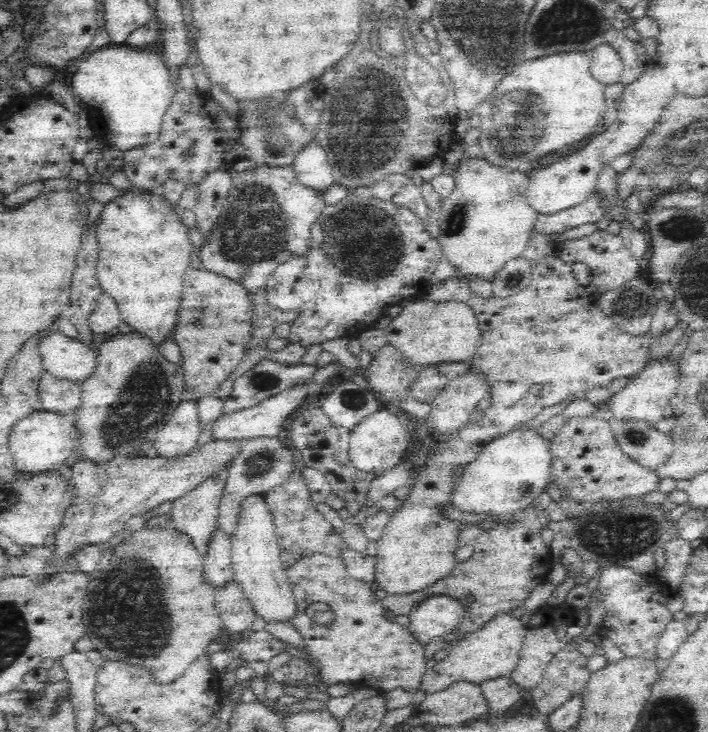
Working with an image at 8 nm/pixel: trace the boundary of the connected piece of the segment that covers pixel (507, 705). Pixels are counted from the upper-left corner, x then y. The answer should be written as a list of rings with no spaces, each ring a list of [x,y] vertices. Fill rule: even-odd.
[[[509,677],[497,678],[480,684],[484,700],[487,702],[489,716],[502,716],[516,707],[520,700],[520,689]]]

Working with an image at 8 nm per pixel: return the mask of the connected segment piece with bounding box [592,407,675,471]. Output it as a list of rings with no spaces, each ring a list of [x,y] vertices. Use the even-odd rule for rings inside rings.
[[[602,407],[594,411],[592,416],[608,420],[618,445],[634,462],[645,469],[656,471],[670,460],[675,442],[669,434],[663,434],[643,423],[609,420],[606,412],[607,409]]]

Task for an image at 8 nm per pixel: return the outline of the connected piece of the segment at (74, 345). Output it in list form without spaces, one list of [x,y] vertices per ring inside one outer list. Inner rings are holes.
[[[60,332],[42,339],[40,354],[45,371],[52,376],[84,383],[97,370],[98,349]]]

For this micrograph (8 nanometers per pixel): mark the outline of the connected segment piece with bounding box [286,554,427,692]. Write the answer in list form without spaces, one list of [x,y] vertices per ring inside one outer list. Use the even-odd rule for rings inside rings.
[[[324,554],[304,556],[286,571],[298,605],[298,616],[292,620],[292,624],[302,634],[306,650],[312,658],[322,661],[322,665],[324,665],[322,673],[324,673],[326,683],[364,682],[366,686],[379,692],[394,689],[409,692],[418,690],[420,679],[427,669],[427,644],[416,639],[408,627],[398,624],[394,618],[386,617],[380,604],[381,600],[370,591],[370,585],[352,579],[342,557],[330,557]],[[314,603],[326,603],[334,610],[334,626],[330,630],[324,630],[306,613],[307,608]]]

